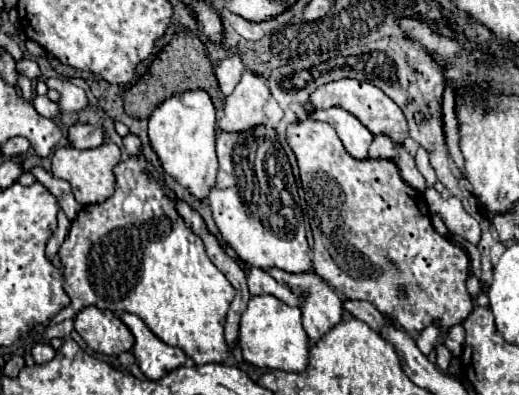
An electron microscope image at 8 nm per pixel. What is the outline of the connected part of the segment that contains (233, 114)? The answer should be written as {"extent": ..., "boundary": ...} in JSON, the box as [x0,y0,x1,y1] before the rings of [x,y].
{"extent":[218,70,270,132],"boundary":[[[252,70],[242,74],[234,92],[224,102],[224,116],[218,120],[222,132],[244,132],[260,124],[268,124],[264,104],[270,98],[266,82]]]}

